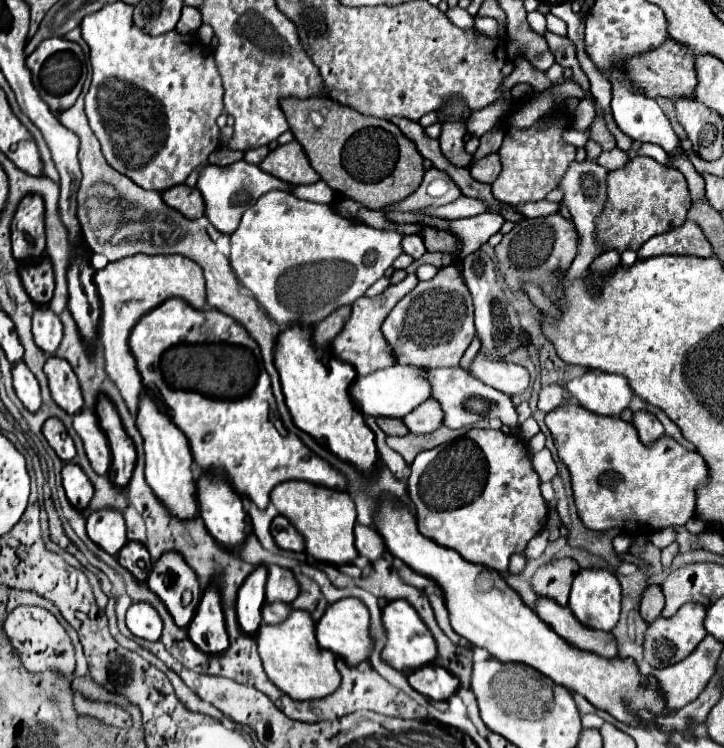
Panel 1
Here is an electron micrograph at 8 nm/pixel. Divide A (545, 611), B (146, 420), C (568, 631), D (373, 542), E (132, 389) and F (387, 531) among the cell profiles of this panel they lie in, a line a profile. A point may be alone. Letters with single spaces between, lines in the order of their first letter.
A C
B
D
E
F

